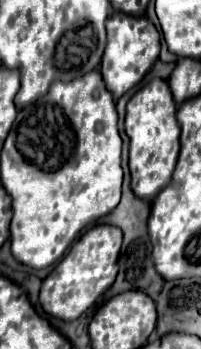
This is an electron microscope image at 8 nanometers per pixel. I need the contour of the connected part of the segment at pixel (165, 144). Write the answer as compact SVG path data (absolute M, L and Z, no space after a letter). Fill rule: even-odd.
M152 79L148 85L132 95L126 105L124 129L130 137L132 191L140 199L152 201L158 191L162 191L170 183L180 153L180 125L176 121L176 103L164 79Z

